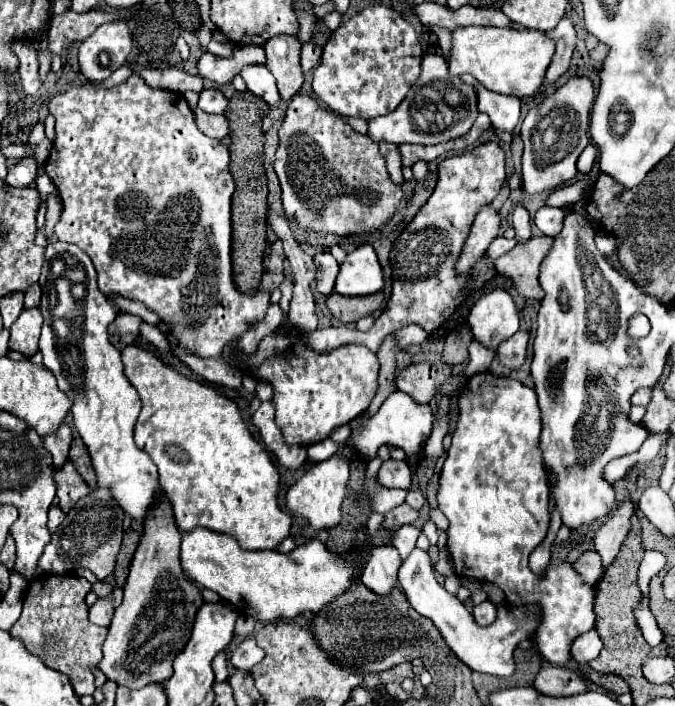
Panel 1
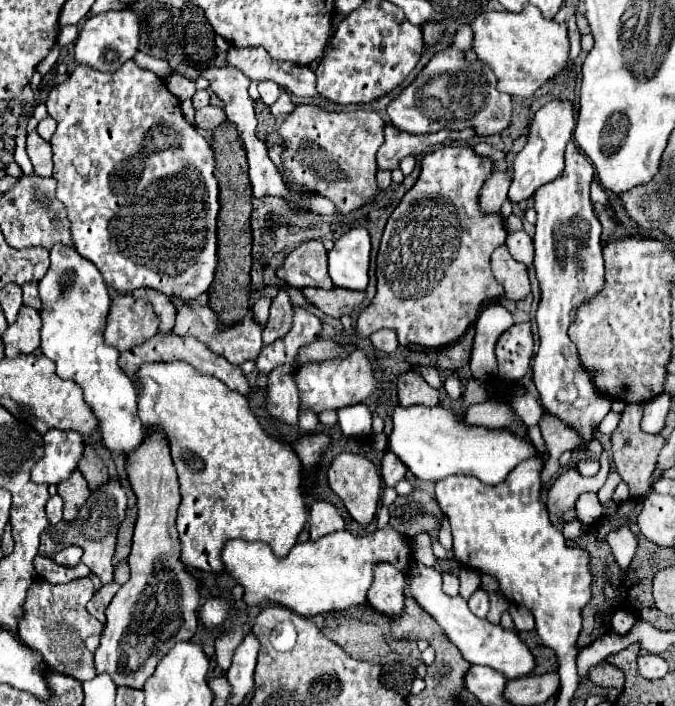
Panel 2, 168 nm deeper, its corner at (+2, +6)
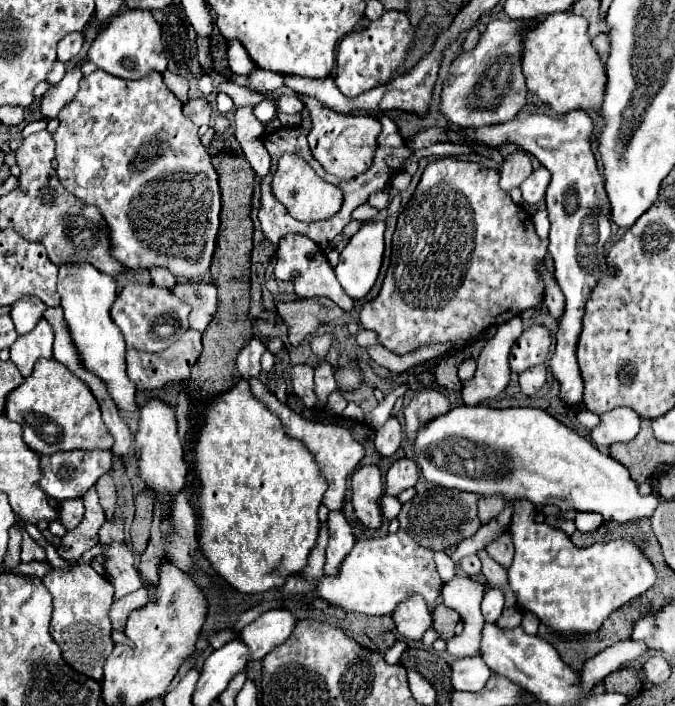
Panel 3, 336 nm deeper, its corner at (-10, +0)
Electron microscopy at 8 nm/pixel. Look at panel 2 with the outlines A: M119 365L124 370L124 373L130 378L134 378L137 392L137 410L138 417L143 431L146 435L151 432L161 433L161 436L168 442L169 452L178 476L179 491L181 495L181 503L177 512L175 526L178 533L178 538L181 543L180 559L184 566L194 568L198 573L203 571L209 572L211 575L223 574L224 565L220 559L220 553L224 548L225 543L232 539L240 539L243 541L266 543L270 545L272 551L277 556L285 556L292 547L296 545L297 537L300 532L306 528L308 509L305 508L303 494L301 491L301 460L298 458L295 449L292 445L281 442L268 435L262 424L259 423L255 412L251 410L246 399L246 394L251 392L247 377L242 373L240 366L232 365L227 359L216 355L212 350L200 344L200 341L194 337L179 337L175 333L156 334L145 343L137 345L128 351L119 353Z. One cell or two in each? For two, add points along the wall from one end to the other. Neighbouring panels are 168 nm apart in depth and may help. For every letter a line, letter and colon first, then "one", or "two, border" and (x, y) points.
A: two, border (134, 377), (135, 371), (144, 362), (183, 361), (203, 374), (216, 376), (244, 396)

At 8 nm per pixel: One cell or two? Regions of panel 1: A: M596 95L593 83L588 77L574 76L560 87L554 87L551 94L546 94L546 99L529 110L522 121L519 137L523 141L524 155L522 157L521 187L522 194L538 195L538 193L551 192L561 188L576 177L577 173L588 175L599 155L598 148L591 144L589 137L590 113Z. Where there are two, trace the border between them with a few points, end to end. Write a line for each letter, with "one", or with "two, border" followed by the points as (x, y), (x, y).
A: two, border (590, 144), (577, 156), (575, 169), (578, 172)

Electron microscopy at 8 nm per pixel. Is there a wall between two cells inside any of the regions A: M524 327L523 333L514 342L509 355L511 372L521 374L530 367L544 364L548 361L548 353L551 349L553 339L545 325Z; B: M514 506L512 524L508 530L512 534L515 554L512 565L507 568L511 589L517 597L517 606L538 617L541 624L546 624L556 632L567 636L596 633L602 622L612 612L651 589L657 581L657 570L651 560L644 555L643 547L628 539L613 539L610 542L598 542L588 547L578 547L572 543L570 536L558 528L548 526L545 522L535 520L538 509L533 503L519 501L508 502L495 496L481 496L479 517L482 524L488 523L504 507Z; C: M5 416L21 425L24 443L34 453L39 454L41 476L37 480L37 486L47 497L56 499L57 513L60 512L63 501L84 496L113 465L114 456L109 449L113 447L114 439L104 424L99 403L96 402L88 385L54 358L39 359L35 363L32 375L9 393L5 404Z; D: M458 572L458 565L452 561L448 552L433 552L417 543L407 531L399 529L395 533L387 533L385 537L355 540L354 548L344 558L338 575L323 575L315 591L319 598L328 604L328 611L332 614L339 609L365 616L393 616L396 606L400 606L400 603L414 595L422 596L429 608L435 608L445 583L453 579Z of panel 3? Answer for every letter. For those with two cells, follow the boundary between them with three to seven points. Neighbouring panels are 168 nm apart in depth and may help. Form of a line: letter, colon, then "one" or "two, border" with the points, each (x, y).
A: one
B: one
C: two, border (108, 450), (74, 449), (39, 455)
D: two, border (434, 552), (435, 567), (444, 583)

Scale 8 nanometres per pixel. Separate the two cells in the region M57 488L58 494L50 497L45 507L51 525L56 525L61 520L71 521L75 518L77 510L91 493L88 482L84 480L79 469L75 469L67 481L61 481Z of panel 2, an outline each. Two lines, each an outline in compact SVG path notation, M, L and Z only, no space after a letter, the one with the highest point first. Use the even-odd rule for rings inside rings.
M75 469L68 480L61 481L57 488L57 493L63 500L63 520L71 521L91 493L88 482L84 480L80 470Z
M57 494L48 499L45 511L49 524L56 525L63 520L63 500L60 495Z

